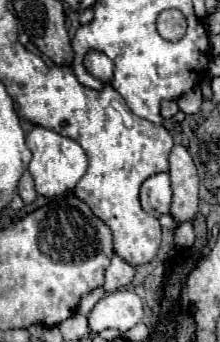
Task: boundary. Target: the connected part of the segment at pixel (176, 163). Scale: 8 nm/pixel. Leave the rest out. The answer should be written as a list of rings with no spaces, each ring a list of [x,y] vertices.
[[[176,145],[170,153],[170,181],[172,181],[172,205],[170,215],[176,223],[194,221],[198,213],[198,175],[186,147]]]

